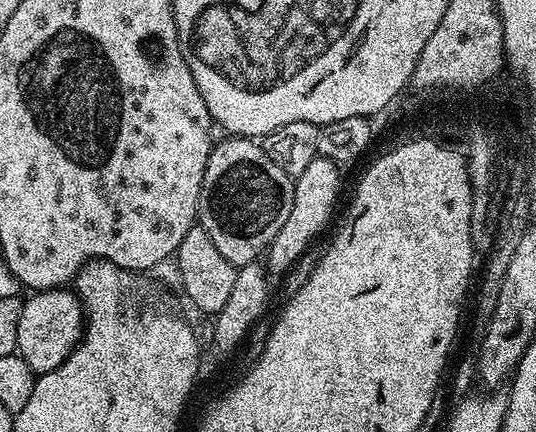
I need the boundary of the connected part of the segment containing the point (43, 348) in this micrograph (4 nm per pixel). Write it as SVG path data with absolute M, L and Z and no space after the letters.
M62 287L59 289L43 289L34 292L24 298L25 306L23 315L19 315L19 339L17 340L17 353L29 366L33 368L34 374L40 375L51 371L65 363L67 355L76 347L83 336L83 310L81 298L77 296L72 288Z

